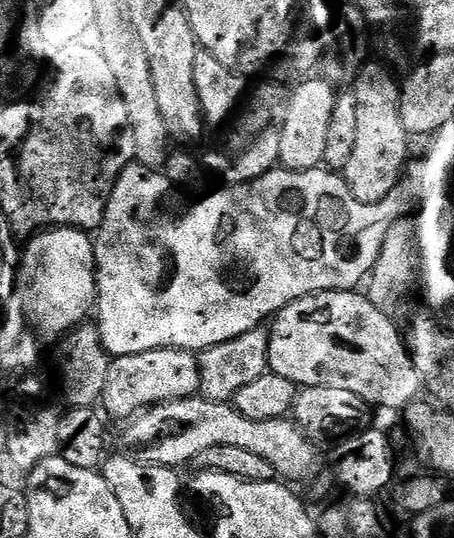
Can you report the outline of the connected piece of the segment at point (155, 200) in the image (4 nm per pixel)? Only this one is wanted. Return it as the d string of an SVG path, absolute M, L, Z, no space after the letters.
M416 160L409 161L404 175L400 177L400 182L394 184L394 188L390 188L390 196L386 196L383 200L378 200L378 204L370 204L369 206L362 205L357 198L352 197L350 188L344 183L343 177L337 171L327 168L317 168L313 170L294 171L287 170L285 168L273 168L267 170L262 176L258 176L254 180L249 182L238 182L235 184L225 185L225 190L216 190L213 194L208 194L205 198L200 198L197 202L188 203L188 198L184 194L179 194L177 187L168 178L167 173L160 170L151 170L148 166L142 166L139 164L129 164L123 172L118 176L118 180L114 184L114 188L110 192L108 197L108 203L104 209L104 219L102 224L95 231L94 245L96 248L96 304L94 307L95 313L100 313L100 319L98 319L98 325L100 328L100 335L102 336L102 344L108 349L109 355L112 358L121 358L122 356L130 356L134 352L150 352L151 350L157 350L158 348L166 348L167 346L173 346L175 350L191 350L193 352L199 352L210 348L214 344L222 344L226 340L234 340L238 336L242 336L246 332L263 327L265 323L269 321L273 316L279 314L282 308L286 308L294 300L298 300L302 296L310 296L311 294L317 294L323 290L356 290L359 287L359 282L369 277L372 273L372 269L378 264L380 259L380 253L382 248L386 244L386 236L390 232L390 228L394 223L399 222L400 219L409 217L417 209L418 206L418 194L416 198L416 177L420 174L420 166L416 163Z

